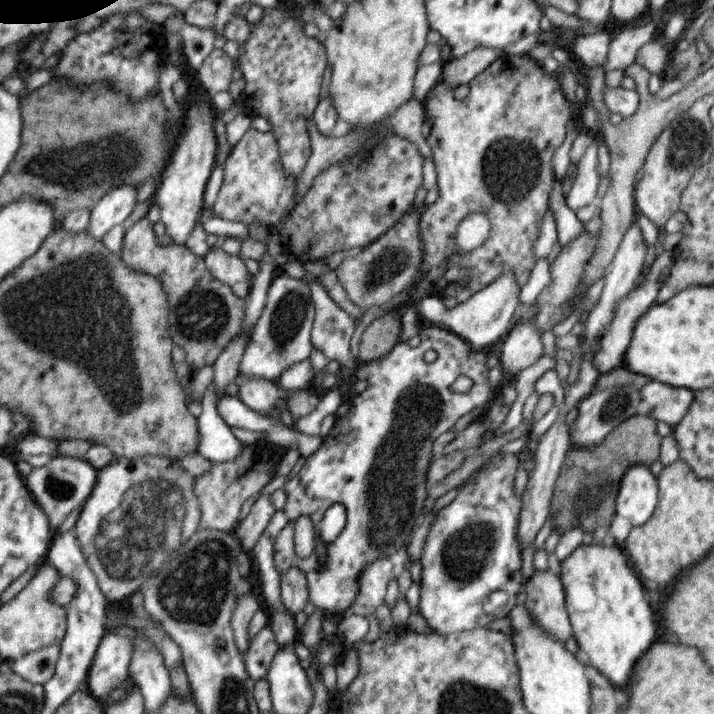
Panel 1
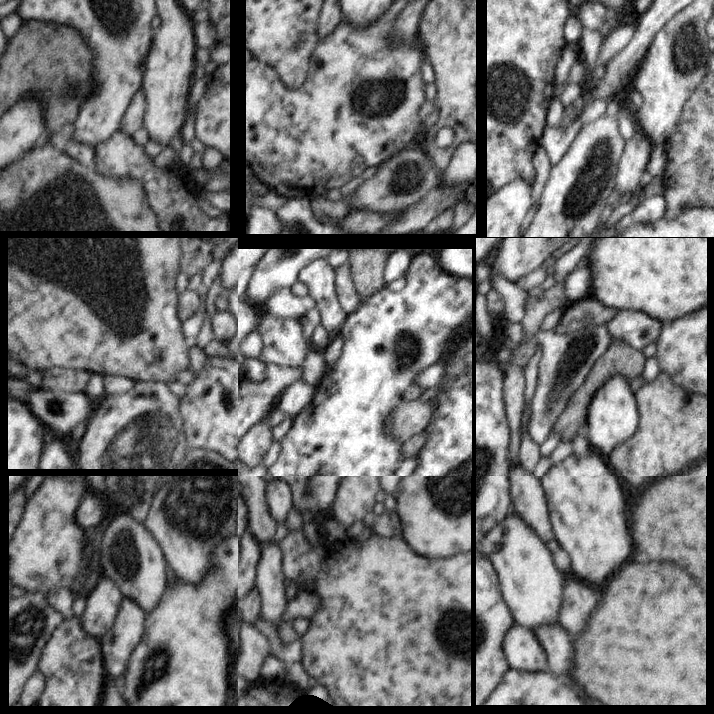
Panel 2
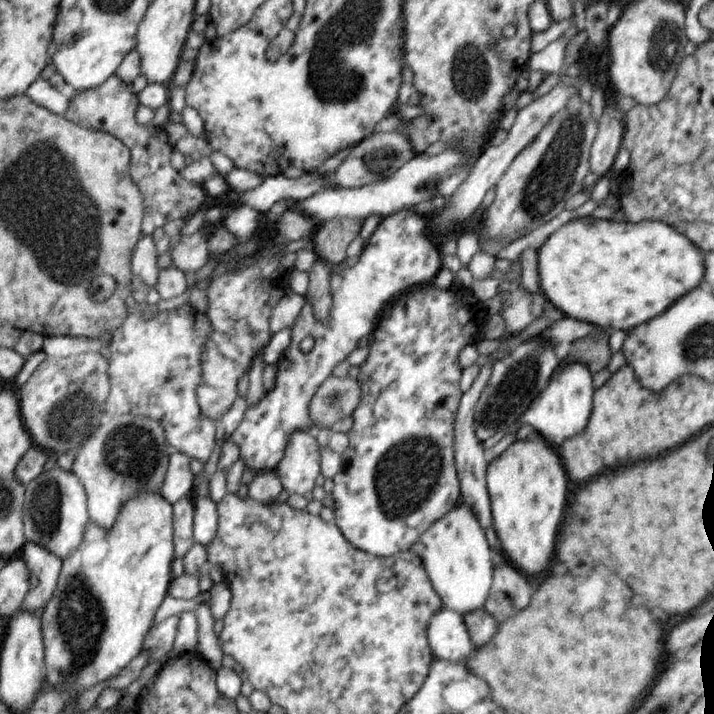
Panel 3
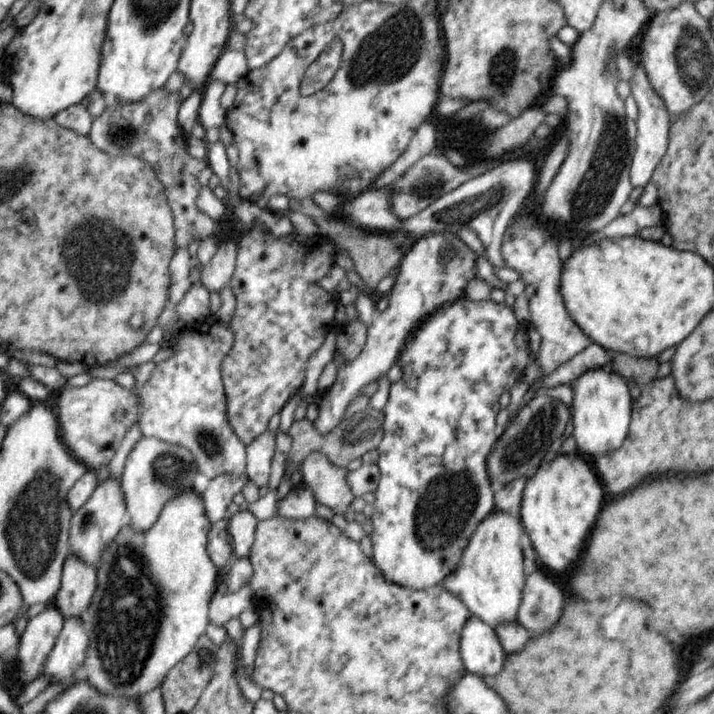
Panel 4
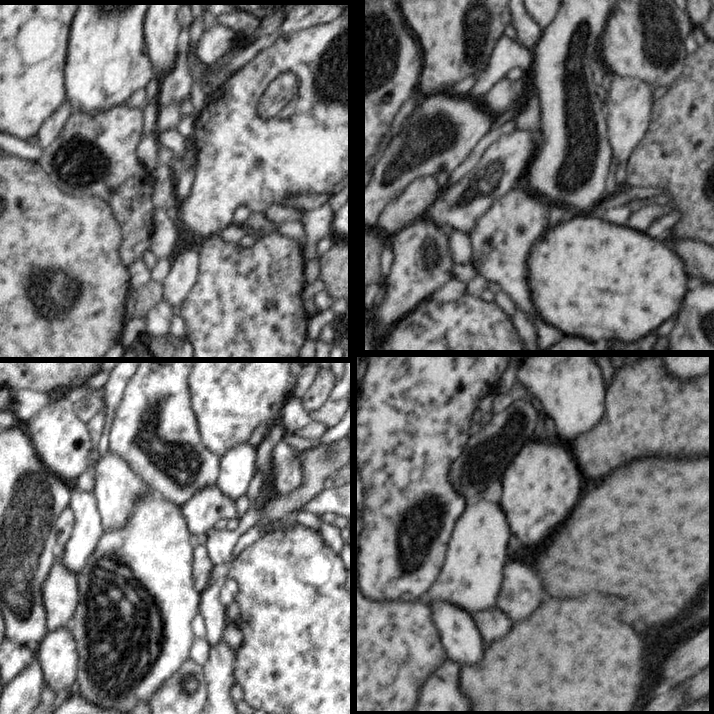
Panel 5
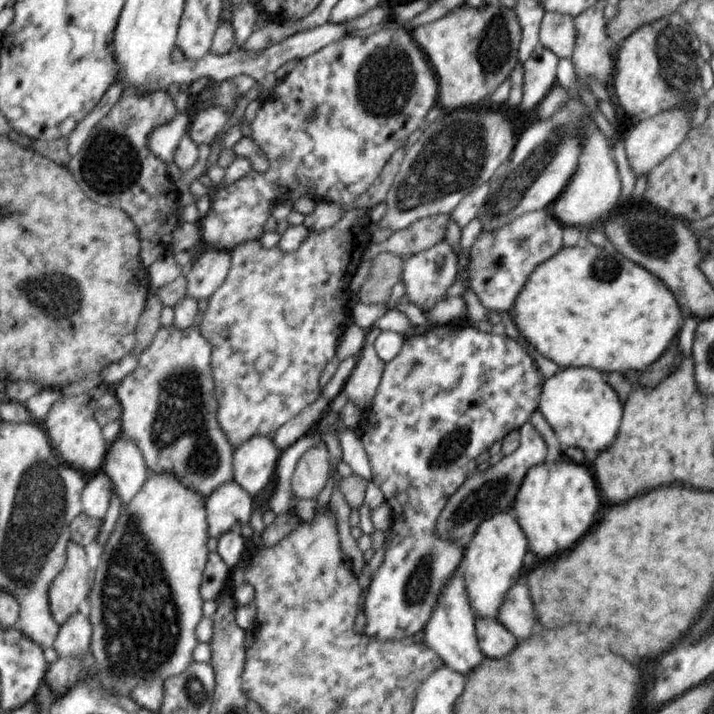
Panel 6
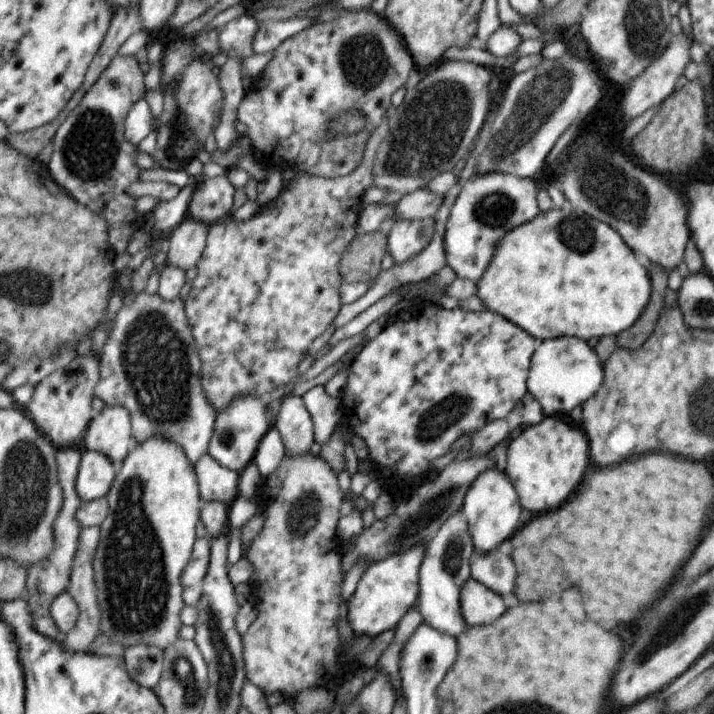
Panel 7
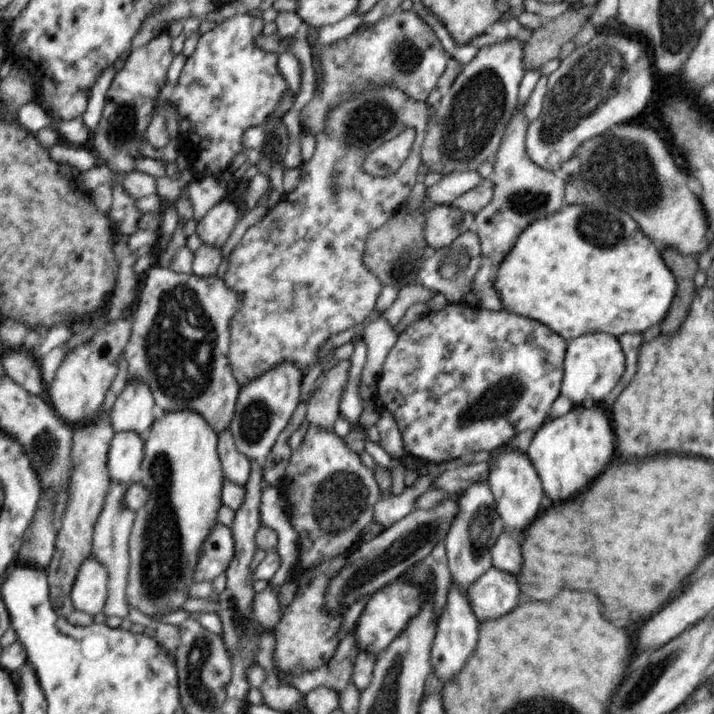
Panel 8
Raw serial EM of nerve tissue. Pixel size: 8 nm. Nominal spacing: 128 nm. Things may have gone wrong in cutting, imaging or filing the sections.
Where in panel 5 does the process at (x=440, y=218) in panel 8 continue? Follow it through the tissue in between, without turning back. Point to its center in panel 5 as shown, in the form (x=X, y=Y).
(x=422, y=263)

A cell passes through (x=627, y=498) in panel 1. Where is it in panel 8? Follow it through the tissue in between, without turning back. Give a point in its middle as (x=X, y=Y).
(x=595, y=365)

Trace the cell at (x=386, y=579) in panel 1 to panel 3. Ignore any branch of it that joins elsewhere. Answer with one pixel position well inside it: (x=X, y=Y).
(x=298, y=472)

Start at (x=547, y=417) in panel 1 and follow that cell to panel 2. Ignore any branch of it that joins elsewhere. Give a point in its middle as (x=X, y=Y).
(x=515, y=298)

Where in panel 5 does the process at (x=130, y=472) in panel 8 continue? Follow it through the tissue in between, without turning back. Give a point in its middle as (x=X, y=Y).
(x=90, y=528)

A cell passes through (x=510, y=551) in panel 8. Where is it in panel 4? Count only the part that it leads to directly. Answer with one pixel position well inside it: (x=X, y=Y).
(x=546, y=600)

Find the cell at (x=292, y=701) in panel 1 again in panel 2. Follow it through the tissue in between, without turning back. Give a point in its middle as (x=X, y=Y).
(x=271, y=578)

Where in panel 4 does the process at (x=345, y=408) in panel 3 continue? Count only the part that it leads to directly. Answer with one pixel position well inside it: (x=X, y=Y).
(x=355, y=436)

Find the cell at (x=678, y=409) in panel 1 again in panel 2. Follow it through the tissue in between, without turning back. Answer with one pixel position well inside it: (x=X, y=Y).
(x=635, y=328)

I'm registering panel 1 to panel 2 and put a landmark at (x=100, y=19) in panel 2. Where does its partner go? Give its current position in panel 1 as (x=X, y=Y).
(x=120, y=91)

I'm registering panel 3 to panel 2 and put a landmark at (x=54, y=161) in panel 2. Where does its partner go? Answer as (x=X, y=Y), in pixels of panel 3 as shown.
(x=38, y=118)

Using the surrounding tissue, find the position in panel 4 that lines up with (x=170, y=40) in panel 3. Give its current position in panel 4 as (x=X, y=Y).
(x=205, y=70)

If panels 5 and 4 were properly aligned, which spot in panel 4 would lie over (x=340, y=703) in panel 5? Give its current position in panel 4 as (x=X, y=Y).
(x=350, y=683)

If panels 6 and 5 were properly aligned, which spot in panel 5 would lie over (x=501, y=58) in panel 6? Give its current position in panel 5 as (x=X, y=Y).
(x=481, y=25)

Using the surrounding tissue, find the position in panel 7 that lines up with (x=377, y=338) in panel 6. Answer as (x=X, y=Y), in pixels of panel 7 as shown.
(x=360, y=317)

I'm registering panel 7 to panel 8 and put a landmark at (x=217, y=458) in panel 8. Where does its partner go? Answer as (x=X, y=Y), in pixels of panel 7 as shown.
(x=189, y=465)

